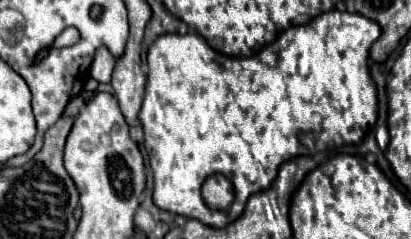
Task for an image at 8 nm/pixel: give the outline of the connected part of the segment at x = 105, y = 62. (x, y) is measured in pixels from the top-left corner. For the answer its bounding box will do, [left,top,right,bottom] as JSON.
[90,48,116,82]

